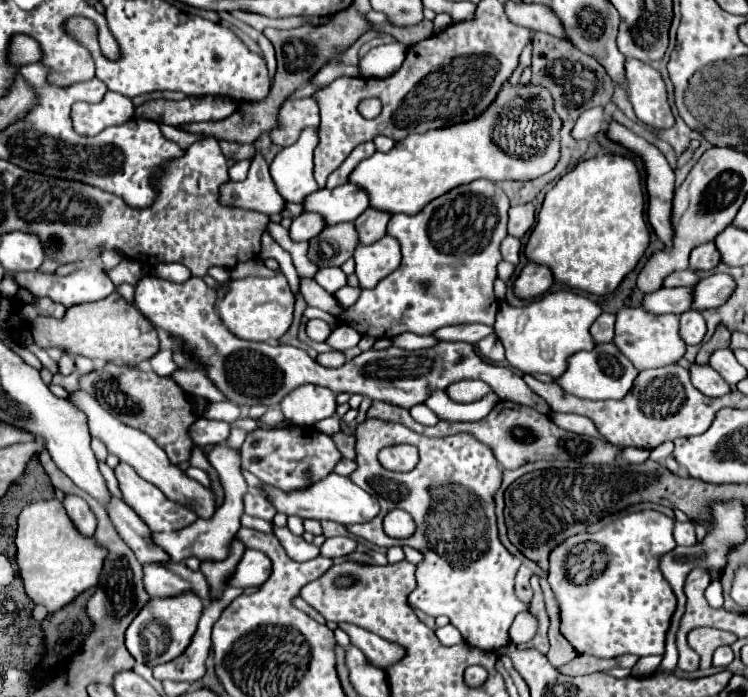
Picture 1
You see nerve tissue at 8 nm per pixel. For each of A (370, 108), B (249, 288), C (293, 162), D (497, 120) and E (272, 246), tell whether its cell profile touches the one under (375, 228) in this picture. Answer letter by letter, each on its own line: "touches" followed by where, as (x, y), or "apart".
A: apart
B: apart
C: apart
D: touches (380, 209)
E: apart

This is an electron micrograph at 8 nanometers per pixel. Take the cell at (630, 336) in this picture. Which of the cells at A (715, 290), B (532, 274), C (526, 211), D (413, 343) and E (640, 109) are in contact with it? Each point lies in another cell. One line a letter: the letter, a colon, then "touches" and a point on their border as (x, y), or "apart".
A: apart
B: apart
C: apart
D: apart
E: apart

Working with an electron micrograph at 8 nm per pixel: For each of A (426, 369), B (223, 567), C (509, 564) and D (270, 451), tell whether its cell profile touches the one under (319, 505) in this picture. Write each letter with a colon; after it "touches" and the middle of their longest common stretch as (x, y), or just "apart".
A: apart
B: apart
C: touches (371, 495)
D: touches (296, 490)

